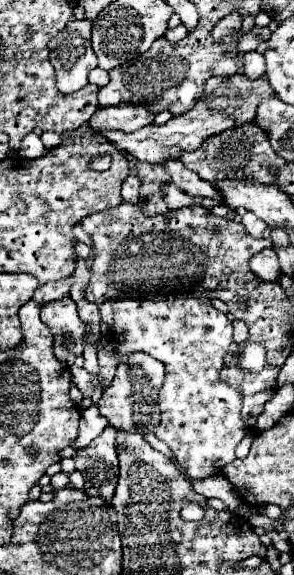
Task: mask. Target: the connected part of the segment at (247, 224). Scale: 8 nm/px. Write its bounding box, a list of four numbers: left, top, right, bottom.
[243,213,267,237]

